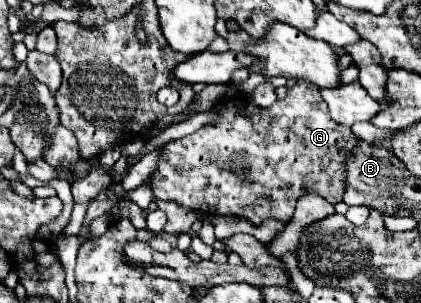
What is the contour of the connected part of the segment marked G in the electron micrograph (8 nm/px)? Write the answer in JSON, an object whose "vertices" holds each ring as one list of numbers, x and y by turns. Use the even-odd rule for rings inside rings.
{"vertices":[[297,81,289,87,283,99,277,99,269,107,257,107,245,97,225,97,215,105,217,119,199,131,169,141,159,157,155,171,151,173,151,189,157,199,175,201,187,209,203,211,211,215,241,217,259,225,267,219,277,219,287,223,293,217,295,203,301,195,317,193,329,203,339,203,345,193,345,157,357,143,357,137,345,133,327,111,325,101,315,85,305,85]]}

